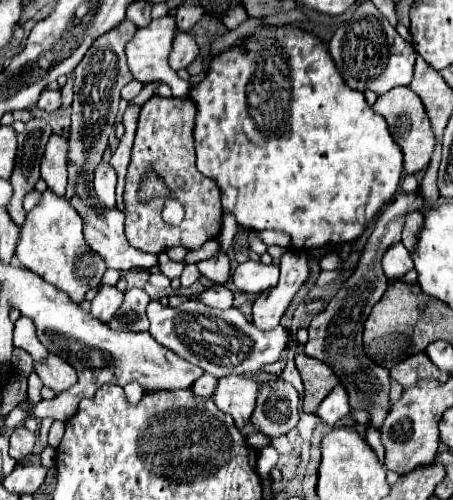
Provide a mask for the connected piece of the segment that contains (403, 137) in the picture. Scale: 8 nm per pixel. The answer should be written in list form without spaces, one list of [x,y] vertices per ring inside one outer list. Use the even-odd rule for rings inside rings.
[[[395,87],[387,95],[377,97],[373,111],[385,117],[395,143],[401,147],[403,157],[405,157],[403,171],[411,173],[411,175],[423,171],[431,161],[437,139],[433,135],[433,129],[429,125],[429,117],[425,113],[425,107],[423,107],[423,101],[419,99],[419,95],[415,95],[415,91],[411,91],[409,87]]]

